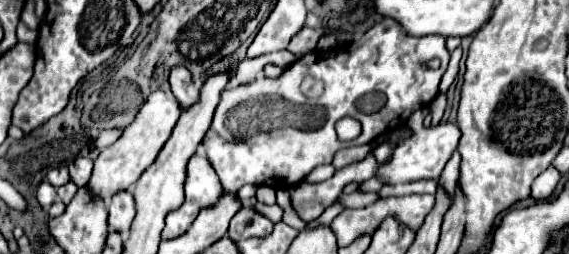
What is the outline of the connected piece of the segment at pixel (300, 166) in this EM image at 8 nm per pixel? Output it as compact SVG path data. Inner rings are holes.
M383 19L373 25L361 39L329 51L311 51L289 65L277 79L255 79L247 85L227 87L215 109L213 123L203 139L207 159L217 171L225 191L239 191L245 183L269 185L275 189L291 189L299 185L315 167L333 163L333 155L343 147L373 143L385 131L405 127L415 107L427 107L437 97L439 81L447 69L449 51L439 35L411 37L393 19ZM433 57L441 59L439 69L427 69L425 63ZM343 117L355 117L361 123L361 135L349 143L341 143L335 133L335 123Z

